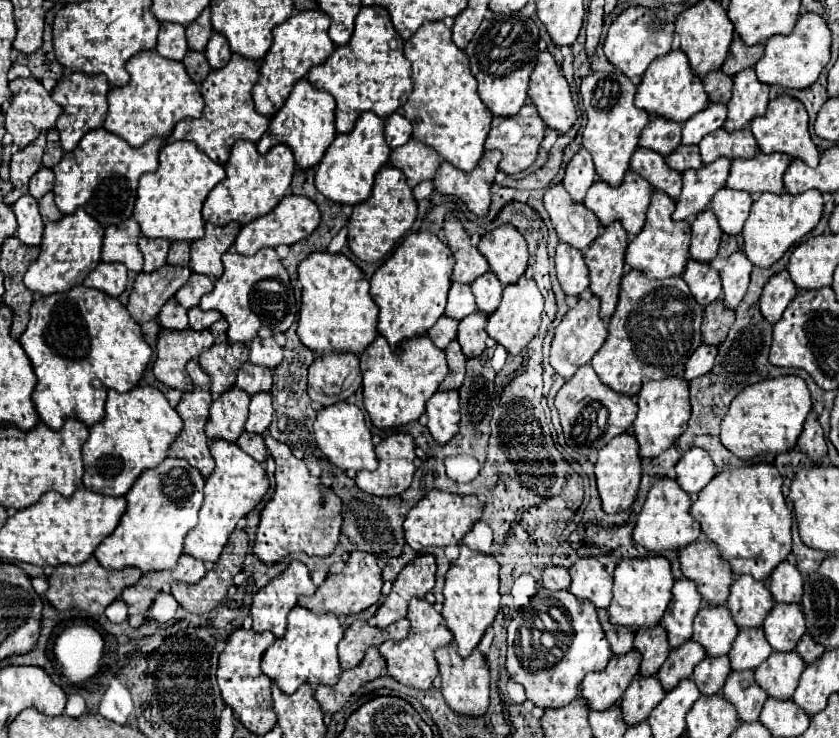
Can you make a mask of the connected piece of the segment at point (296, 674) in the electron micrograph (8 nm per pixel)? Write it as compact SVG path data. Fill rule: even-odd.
M295 605L289 613L287 621L287 633L281 639L275 639L275 643L265 651L261 659L261 671L277 681L277 685L285 693L297 691L297 687L305 681L311 685L333 685L337 683L341 675L339 657L337 657L337 643L343 637L343 627L339 623L339 617L333 613L313 613L311 609L305 609L301 605Z

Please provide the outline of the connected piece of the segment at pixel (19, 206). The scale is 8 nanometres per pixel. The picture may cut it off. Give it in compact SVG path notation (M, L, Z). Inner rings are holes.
M31 195L19 197L13 205L13 213L15 213L17 225L19 225L17 237L25 245L39 245L41 235L43 235L43 219L41 219L41 213L39 213L37 199L33 199Z

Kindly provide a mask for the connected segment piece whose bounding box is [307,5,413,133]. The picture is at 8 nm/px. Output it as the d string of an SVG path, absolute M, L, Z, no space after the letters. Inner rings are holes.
M361 7L355 19L355 31L347 45L337 47L325 63L315 65L307 73L307 81L317 87L325 89L335 97L335 129L339 133L351 131L357 117L365 111L373 111L379 117L391 115L399 107L403 107L405 99L413 89L411 79L411 63L403 55L403 49L391 49L391 41L397 39L393 29L389 11L385 7Z

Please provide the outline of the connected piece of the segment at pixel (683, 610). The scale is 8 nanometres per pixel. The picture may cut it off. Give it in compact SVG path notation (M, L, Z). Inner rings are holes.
M677 579L673 585L673 599L661 619L661 623L667 629L669 645L675 649L681 643L685 643L693 633L693 619L697 611L701 609L703 599L697 591L697 583L691 583L691 579Z

